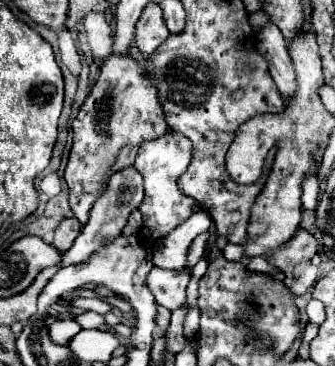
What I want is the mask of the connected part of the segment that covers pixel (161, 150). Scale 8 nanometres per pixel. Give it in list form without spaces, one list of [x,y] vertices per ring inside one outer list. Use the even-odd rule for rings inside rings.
[[[168,131],[166,135],[152,139],[150,143],[142,143],[134,167],[138,167],[138,171],[144,177],[144,201],[140,203],[140,213],[144,219],[142,225],[146,225],[142,229],[146,239],[158,239],[170,233],[178,223],[184,223],[192,215],[194,199],[182,195],[182,191],[178,191],[178,185],[176,185],[178,177],[190,165],[190,155],[192,155],[190,139],[174,131]]]

